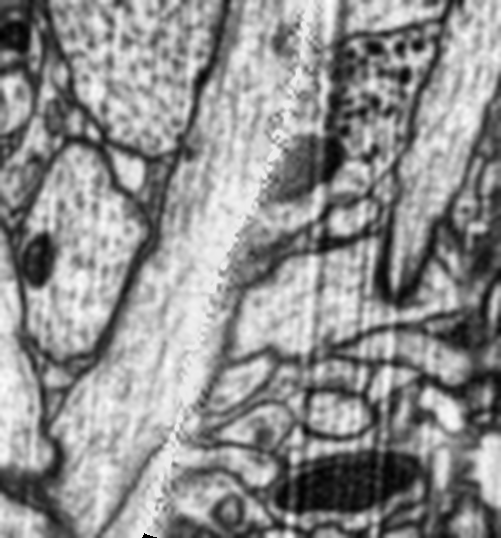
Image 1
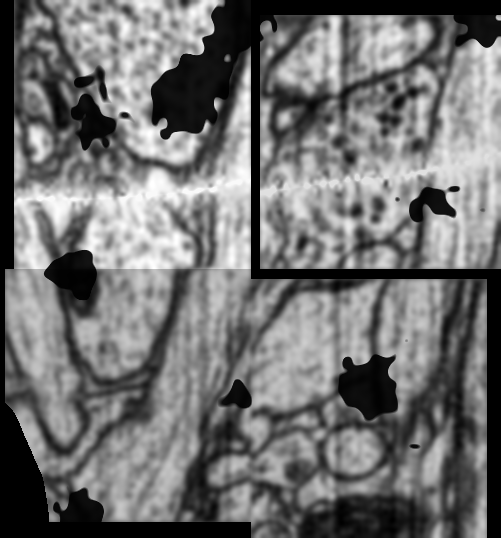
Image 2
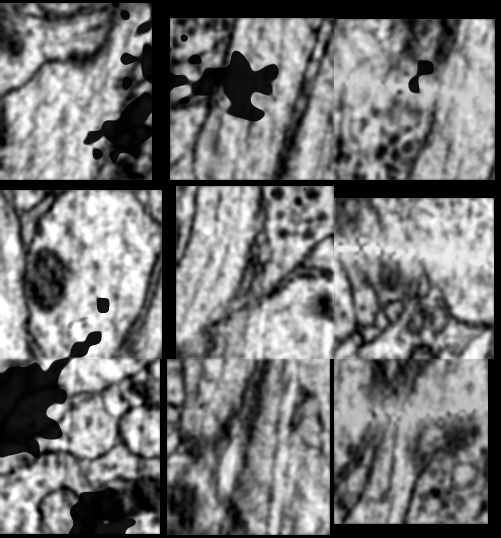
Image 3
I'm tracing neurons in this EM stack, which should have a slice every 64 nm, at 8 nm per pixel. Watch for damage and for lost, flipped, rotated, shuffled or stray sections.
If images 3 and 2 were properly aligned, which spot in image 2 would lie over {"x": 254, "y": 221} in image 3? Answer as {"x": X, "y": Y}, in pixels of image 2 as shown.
{"x": 270, "y": 249}

